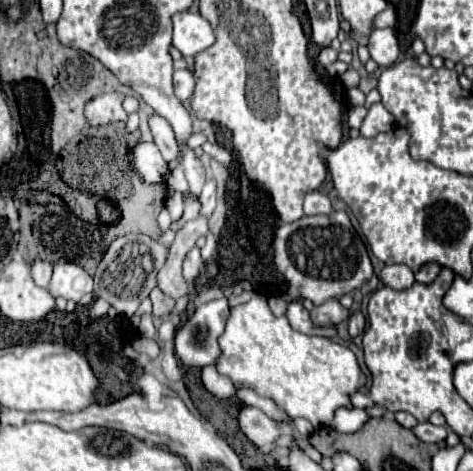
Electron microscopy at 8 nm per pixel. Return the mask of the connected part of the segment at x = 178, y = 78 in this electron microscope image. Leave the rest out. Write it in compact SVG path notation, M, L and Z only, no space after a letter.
M175 70L175 72L173 72L173 88L175 88L177 98L179 98L183 104L191 98L193 86L195 86L195 82L193 82L193 74L191 74L189 70Z

